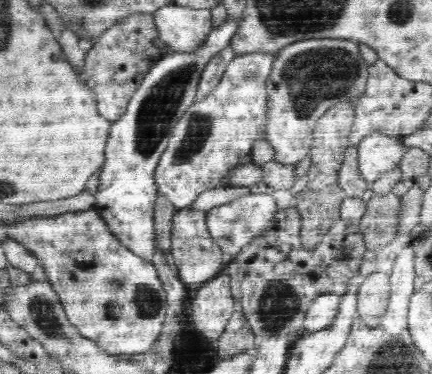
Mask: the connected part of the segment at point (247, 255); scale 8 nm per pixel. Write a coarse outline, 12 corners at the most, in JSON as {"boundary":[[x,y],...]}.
{"boundary":[[295,206],[220,273],[252,333],[298,338],[316,296],[342,296],[367,246],[336,219],[300,244]]}

